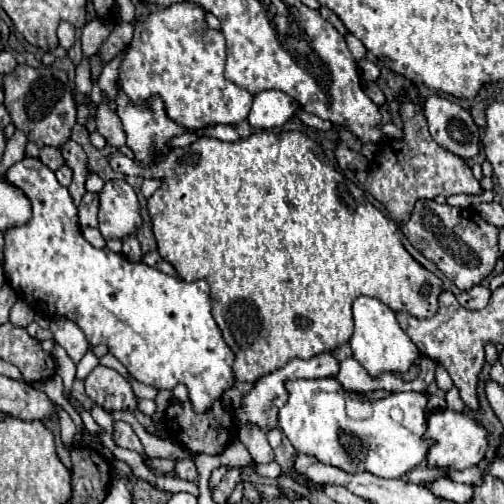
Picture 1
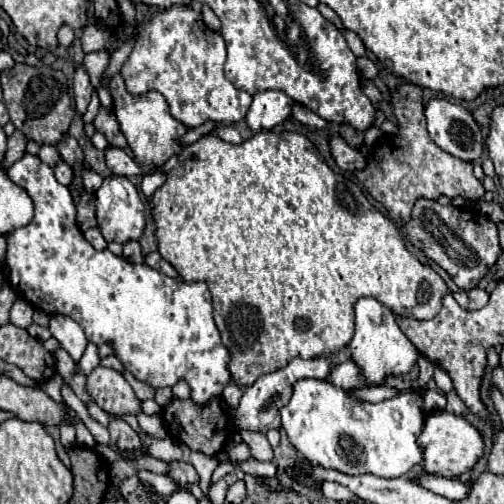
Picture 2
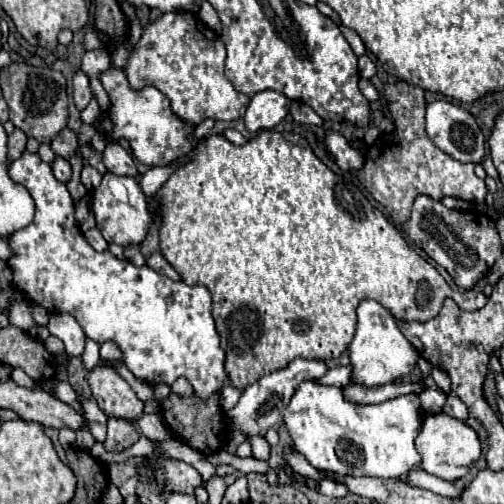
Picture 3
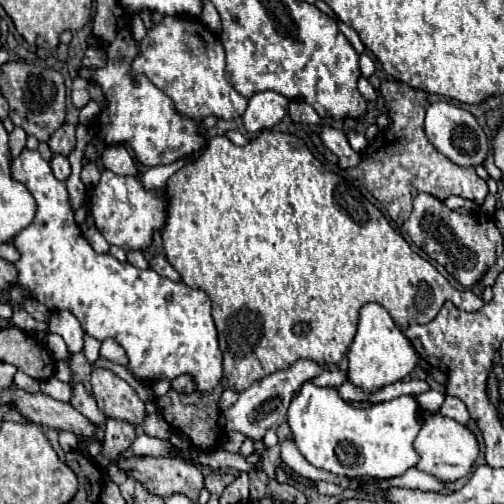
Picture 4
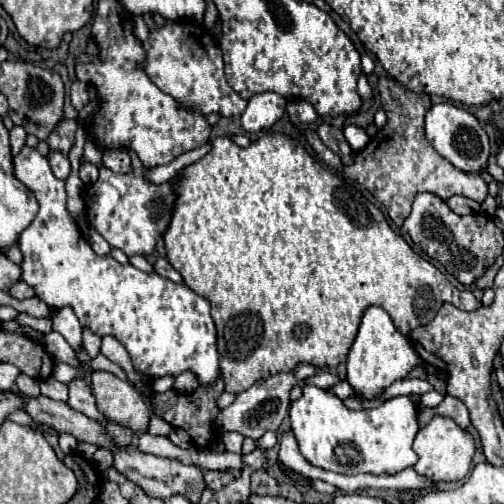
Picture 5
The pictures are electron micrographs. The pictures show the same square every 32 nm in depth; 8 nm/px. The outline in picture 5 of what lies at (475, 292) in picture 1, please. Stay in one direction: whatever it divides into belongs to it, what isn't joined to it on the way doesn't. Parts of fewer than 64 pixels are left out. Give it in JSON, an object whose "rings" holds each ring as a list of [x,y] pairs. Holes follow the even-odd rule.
{"rings":[[[264,132],[258,140],[254,140],[248,148],[240,148],[236,146],[230,138],[226,136],[218,136],[212,140],[212,148],[210,152],[200,160],[194,162],[190,166],[186,166],[176,178],[174,178],[174,192],[176,192],[176,206],[172,210],[172,220],[164,232],[164,246],[166,246],[166,258],[168,262],[182,274],[184,284],[188,288],[192,288],[194,292],[206,296],[212,304],[212,318],[218,330],[218,352],[220,352],[220,370],[222,370],[222,378],[226,382],[226,390],[228,392],[244,392],[248,390],[254,382],[264,380],[276,372],[290,372],[298,362],[310,362],[316,366],[338,366],[340,362],[346,360],[346,354],[356,338],[358,332],[358,324],[360,324],[360,316],[362,310],[370,304],[378,304],[382,306],[392,322],[396,324],[396,328],[406,336],[412,328],[416,326],[426,326],[430,320],[436,316],[437,309],[444,302],[452,302],[456,308],[460,310],[478,310],[482,306],[482,302],[470,292],[470,290],[458,290],[446,280],[444,275],[430,262],[419,257],[414,253],[412,248],[406,244],[406,240],[396,234],[388,220],[384,218],[384,214],[370,202],[364,198],[364,210],[362,210],[362,194],[348,184],[348,192],[346,192],[346,180],[324,170],[308,152],[306,148],[280,132]],[[394,252],[398,252],[398,256],[394,256]],[[443,284],[444,288],[439,289],[439,285]],[[426,286],[430,288],[430,292],[422,292],[416,294],[419,288]],[[432,290],[435,290],[432,292]],[[432,298],[434,298],[434,309],[432,309]]]}

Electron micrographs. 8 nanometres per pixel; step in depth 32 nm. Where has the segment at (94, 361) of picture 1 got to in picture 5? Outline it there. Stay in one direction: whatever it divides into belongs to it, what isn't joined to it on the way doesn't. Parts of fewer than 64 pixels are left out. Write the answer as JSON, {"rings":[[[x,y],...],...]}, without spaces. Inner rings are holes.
{"rings":[[[84,328],[84,350],[86,350],[90,360],[96,358],[98,352],[100,352],[100,338],[92,332],[86,332],[86,328]]]}

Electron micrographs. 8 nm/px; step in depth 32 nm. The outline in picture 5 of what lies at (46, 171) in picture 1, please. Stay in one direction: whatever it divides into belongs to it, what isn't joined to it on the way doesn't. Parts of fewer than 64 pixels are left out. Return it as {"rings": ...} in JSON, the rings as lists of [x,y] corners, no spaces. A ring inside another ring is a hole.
{"rings":[[[28,146],[20,150],[20,154],[14,158],[14,176],[34,192],[40,204],[34,224],[18,236],[18,248],[24,256],[20,264],[20,280],[32,286],[36,296],[50,308],[60,310],[70,306],[78,316],[80,324],[92,334],[100,338],[114,336],[128,350],[134,370],[142,376],[156,380],[162,376],[178,376],[190,370],[192,374],[196,374],[200,386],[212,386],[220,378],[220,354],[216,346],[216,328],[210,316],[210,302],[198,292],[190,290],[186,284],[174,284],[168,278],[158,276],[156,272],[148,274],[134,268],[132,264],[124,266],[112,256],[98,256],[92,246],[82,238],[72,214],[66,208],[64,182],[52,174],[48,160],[38,150]]]}

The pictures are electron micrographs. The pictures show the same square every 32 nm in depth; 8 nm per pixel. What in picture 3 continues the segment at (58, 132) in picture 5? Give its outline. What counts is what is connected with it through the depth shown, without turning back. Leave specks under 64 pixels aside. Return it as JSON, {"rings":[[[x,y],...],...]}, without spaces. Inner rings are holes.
{"rings":[[[66,128],[60,132],[60,136],[50,144],[52,150],[62,156],[64,160],[72,160],[80,150],[78,150],[78,138]]]}

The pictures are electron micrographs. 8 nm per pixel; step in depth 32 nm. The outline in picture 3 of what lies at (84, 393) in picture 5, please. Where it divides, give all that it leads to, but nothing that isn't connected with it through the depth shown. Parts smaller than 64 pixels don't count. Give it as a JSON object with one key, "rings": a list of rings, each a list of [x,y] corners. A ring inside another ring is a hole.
{"rings":[[[80,398],[80,402],[82,402],[82,406],[84,406],[84,412],[86,412],[86,418],[88,420],[94,420],[94,422],[100,422],[100,424],[106,424],[108,422],[108,416],[98,408],[98,404],[96,404],[96,400],[82,400]]]}

